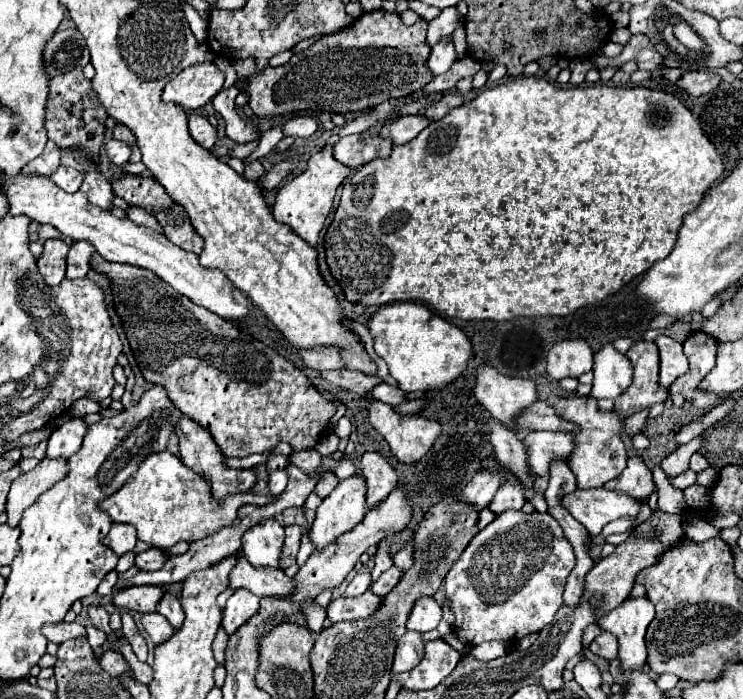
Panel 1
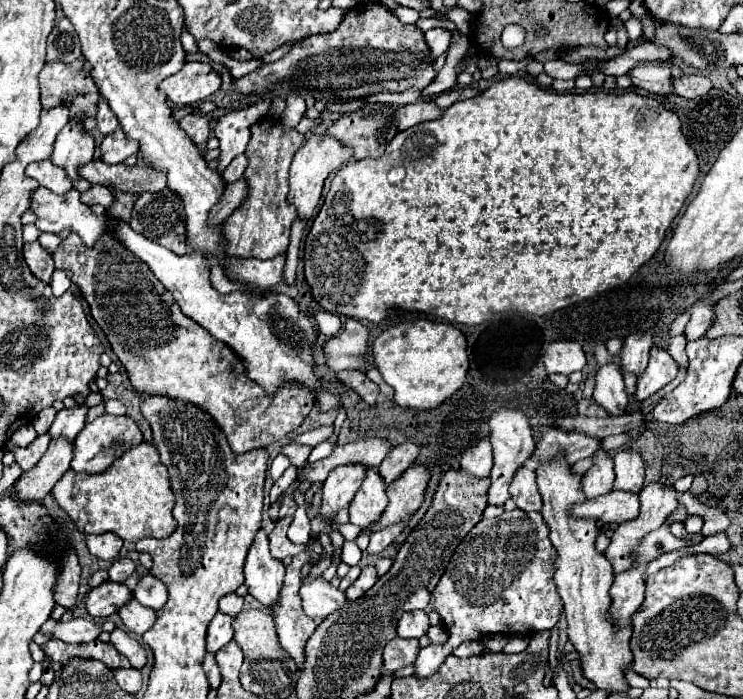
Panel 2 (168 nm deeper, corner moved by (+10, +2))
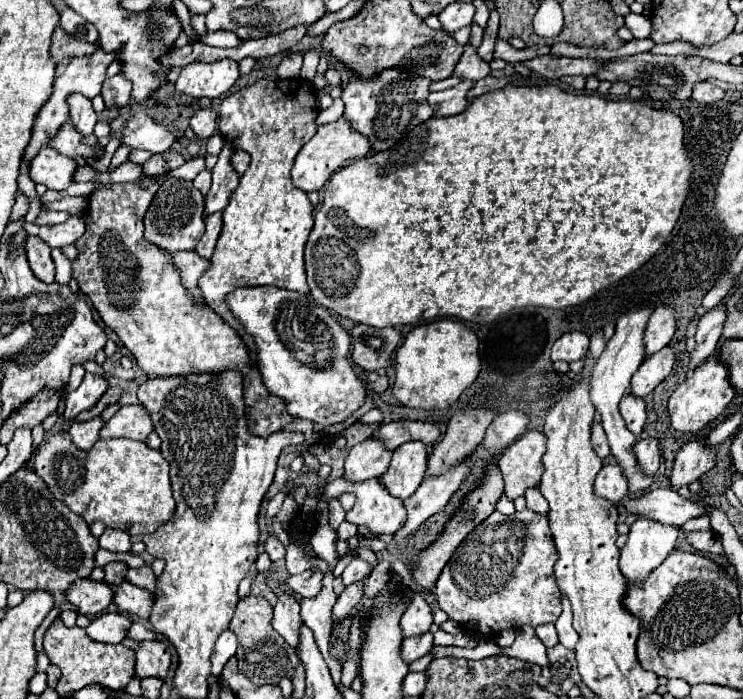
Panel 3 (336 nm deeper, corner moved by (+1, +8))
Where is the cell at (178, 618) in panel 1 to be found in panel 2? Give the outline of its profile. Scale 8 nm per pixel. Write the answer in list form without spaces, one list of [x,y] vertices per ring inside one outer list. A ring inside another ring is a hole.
[[[142,573],[136,587],[132,589],[132,597],[136,601],[140,601],[142,605],[158,611],[158,609],[164,607],[166,599],[168,599],[168,593],[166,593],[166,587],[154,575]]]

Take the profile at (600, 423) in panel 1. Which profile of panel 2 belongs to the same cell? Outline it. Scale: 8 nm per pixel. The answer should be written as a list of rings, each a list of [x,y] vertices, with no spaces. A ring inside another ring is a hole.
[[[600,449],[596,453],[596,461],[594,461],[592,469],[584,473],[584,479],[582,479],[584,495],[588,499],[606,495],[612,491],[612,485],[614,485],[614,461],[608,453],[604,453]]]

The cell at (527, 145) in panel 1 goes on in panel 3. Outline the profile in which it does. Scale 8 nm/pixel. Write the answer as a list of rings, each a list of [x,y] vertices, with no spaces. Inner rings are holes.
[[[547,85],[547,87],[505,87],[501,91],[493,91],[493,93],[485,93],[483,97],[477,97],[469,103],[469,107],[453,117],[431,117],[427,121],[423,121],[423,125],[417,125],[405,139],[401,139],[399,143],[395,143],[389,151],[383,153],[375,153],[371,157],[359,159],[347,167],[341,167],[339,171],[333,173],[333,177],[329,179],[329,183],[325,185],[325,193],[323,193],[323,205],[315,215],[315,227],[309,235],[309,241],[305,245],[305,269],[307,269],[307,283],[311,289],[313,299],[323,305],[333,309],[335,313],[355,321],[355,323],[365,323],[371,327],[393,327],[393,325],[419,325],[427,319],[435,319],[435,317],[455,317],[455,319],[463,319],[463,321],[475,321],[475,323],[487,323],[493,321],[495,317],[499,317],[501,313],[507,313],[511,309],[517,307],[549,307],[549,309],[565,309],[565,307],[573,307],[583,303],[585,299],[593,297],[599,289],[605,289],[617,281],[621,281],[623,277],[631,275],[633,271],[637,271],[639,267],[643,267],[657,251],[659,247],[665,243],[665,239],[669,237],[669,233],[673,231],[683,203],[687,199],[687,189],[689,189],[689,181],[691,181],[691,159],[687,155],[687,147],[683,143],[683,123],[681,119],[671,113],[671,111],[663,111],[663,109],[653,109],[649,105],[643,105],[639,101],[631,101],[631,99],[605,99],[601,95],[575,95],[575,93],[567,93],[563,89],[559,89],[557,85]],[[355,257],[359,263],[359,277],[355,281]]]

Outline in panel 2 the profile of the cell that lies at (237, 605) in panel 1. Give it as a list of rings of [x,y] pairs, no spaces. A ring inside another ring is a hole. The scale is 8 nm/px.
[[[222,611],[212,619],[212,623],[208,627],[208,635],[206,635],[208,653],[218,653],[222,647],[226,647],[226,643],[232,641],[232,635],[234,635],[232,621],[234,621],[234,617],[230,617]]]

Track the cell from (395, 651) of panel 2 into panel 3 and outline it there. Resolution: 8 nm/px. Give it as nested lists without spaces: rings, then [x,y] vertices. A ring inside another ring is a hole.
[[[423,633],[419,637],[407,637],[401,643],[401,657],[407,663],[413,663],[415,659],[427,655],[433,647],[433,633]]]

